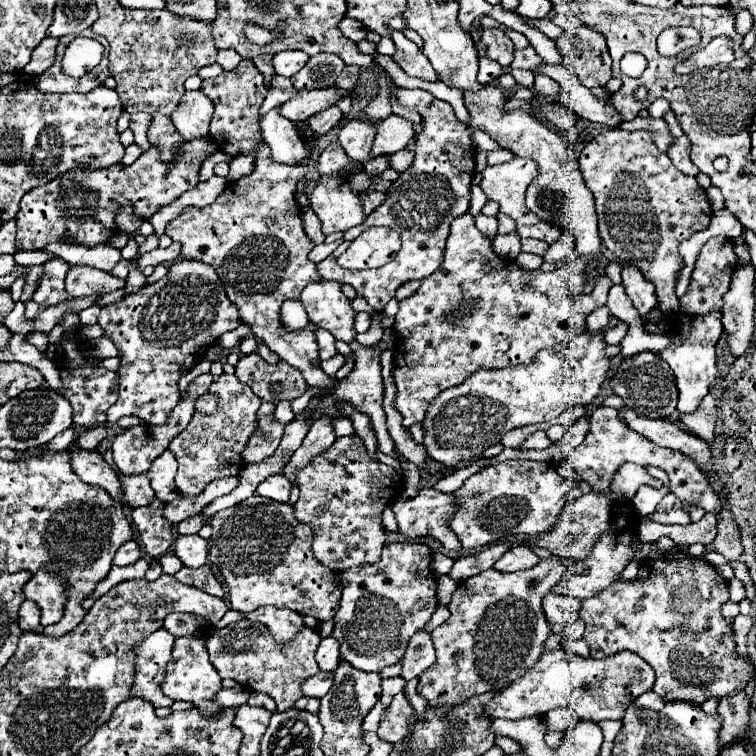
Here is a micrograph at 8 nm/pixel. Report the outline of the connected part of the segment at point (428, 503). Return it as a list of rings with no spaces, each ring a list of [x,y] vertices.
[[[421,489],[419,495],[411,501],[403,501],[397,499],[393,503],[393,511],[399,523],[399,531],[407,537],[407,539],[417,539],[417,537],[431,537],[435,541],[439,541],[447,551],[457,551],[461,549],[461,543],[457,539],[457,535],[451,531],[451,527],[447,525],[451,513],[453,513],[453,493],[439,493],[435,489]]]

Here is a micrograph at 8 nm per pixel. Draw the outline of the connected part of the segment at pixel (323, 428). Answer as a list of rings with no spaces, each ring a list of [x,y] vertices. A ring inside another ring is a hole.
[[[321,417],[319,421],[315,421],[315,425],[311,425],[303,445],[297,449],[295,457],[291,457],[291,467],[283,469],[283,475],[295,483],[295,477],[293,477],[293,471],[307,465],[307,461],[311,457],[315,457],[315,453],[323,451],[323,449],[329,449],[331,443],[335,441],[335,431],[333,431],[333,419],[331,417]]]

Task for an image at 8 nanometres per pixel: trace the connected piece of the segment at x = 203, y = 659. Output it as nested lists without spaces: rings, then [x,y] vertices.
[[[177,637],[171,661],[167,665],[163,693],[167,693],[167,697],[171,697],[173,701],[191,701],[193,707],[197,707],[203,713],[203,717],[217,719],[223,711],[223,707],[213,701],[219,691],[221,691],[221,677],[215,673],[215,667],[209,661],[203,641],[197,637]]]

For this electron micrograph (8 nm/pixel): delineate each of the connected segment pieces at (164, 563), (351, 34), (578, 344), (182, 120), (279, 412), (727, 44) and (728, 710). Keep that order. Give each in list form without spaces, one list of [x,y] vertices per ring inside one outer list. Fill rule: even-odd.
[[[165,553],[165,555],[159,559],[159,563],[161,563],[161,567],[163,567],[163,573],[177,573],[177,571],[183,567],[183,563],[179,561],[179,557],[177,557],[175,553]]]
[[[345,17],[341,23],[339,23],[339,29],[341,29],[341,33],[345,35],[345,37],[349,37],[351,41],[361,41],[361,39],[365,39],[365,35],[367,35],[367,29],[363,29],[363,25],[359,23],[359,21],[355,21],[355,19],[349,19],[349,17]]]
[[[585,331],[573,335],[565,343],[557,343],[549,349],[541,349],[531,365],[519,365],[519,367],[507,367],[495,371],[487,371],[487,369],[475,371],[465,383],[439,393],[437,399],[429,405],[427,417],[421,423],[425,429],[427,455],[445,467],[453,467],[459,461],[469,461],[473,455],[483,455],[485,449],[501,443],[501,437],[515,427],[551,421],[575,403],[583,407],[593,405],[603,389],[603,381],[607,377],[611,363],[611,359],[605,357],[603,349],[605,349],[603,333]]]
[[[185,91],[171,119],[185,141],[205,137],[213,115],[211,99],[201,91]]]
[[[287,400],[279,402],[275,407],[274,414],[278,422],[287,425],[294,418],[291,402]]]
[[[715,37],[707,47],[699,49],[685,61],[675,65],[675,73],[687,75],[703,67],[713,67],[713,65],[729,65],[735,59],[733,55],[733,43],[729,37]]]
[[[739,693],[735,697],[723,697],[723,701],[719,701],[719,749],[745,737],[745,729],[749,723],[749,703],[751,701],[745,697],[745,693]]]

